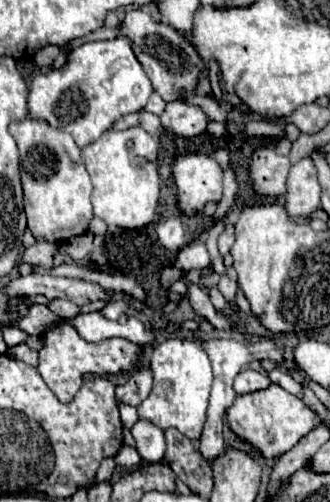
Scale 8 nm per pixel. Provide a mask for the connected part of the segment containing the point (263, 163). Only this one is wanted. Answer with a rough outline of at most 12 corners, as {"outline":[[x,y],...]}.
{"outline":[[273,148],[251,156],[253,188],[287,192],[291,162]]}

